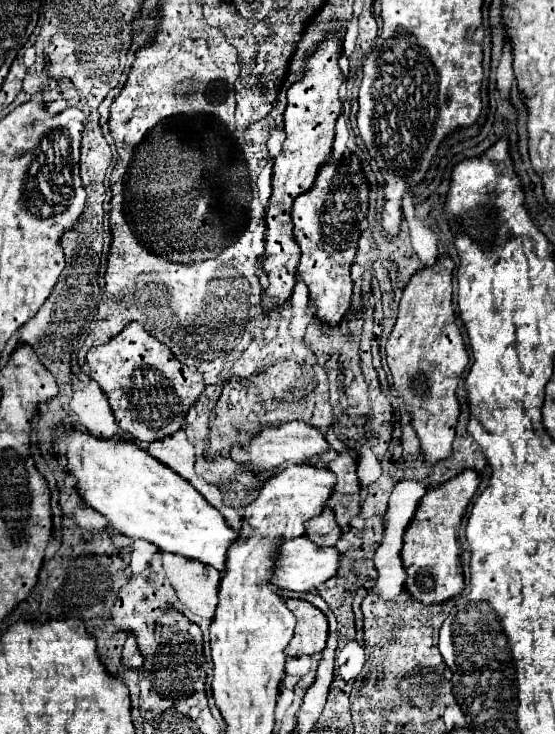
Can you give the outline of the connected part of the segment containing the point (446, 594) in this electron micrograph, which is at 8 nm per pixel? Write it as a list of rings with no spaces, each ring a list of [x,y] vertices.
[[[462,471],[460,475],[444,481],[442,485],[438,485],[436,489],[430,489],[416,513],[414,513],[414,519],[412,523],[408,525],[406,533],[404,533],[404,547],[402,547],[402,563],[404,563],[404,569],[406,569],[406,591],[412,595],[412,599],[424,603],[424,605],[432,605],[432,603],[444,603],[446,599],[450,597],[456,597],[464,591],[466,583],[464,583],[464,571],[462,571],[462,561],[460,561],[460,543],[458,543],[458,531],[456,527],[460,525],[464,513],[466,513],[466,507],[472,499],[472,495],[476,493],[476,487],[478,487],[478,473],[476,471]]]

